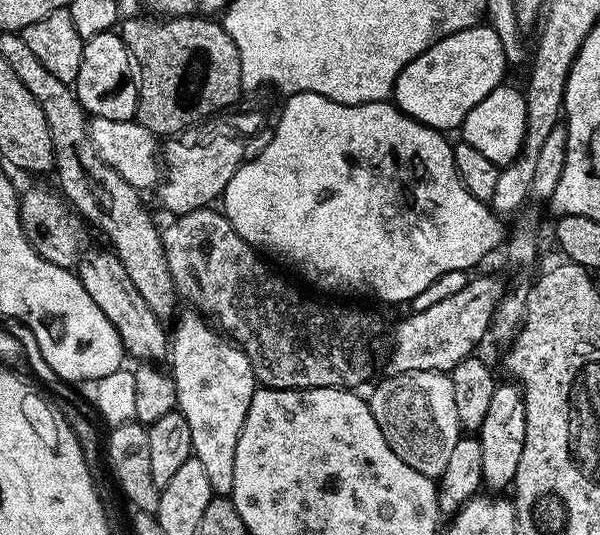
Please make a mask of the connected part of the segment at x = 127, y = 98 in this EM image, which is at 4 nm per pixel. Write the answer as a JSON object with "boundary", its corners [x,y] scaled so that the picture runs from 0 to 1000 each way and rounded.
{"boundary":[[[192,56],[163,62],[163,69],[140,77],[137,123],[130,129],[123,168],[127,187],[152,221],[177,219],[177,226],[225,224],[230,196],[227,150],[217,99],[207,73]]]}

